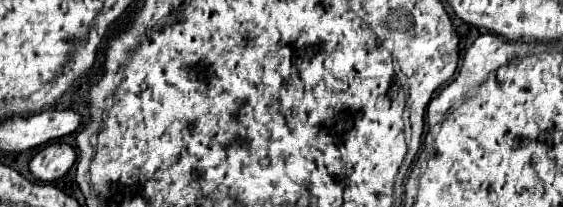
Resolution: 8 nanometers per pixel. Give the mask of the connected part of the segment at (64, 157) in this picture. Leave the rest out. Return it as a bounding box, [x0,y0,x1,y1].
[29,141,77,183]

